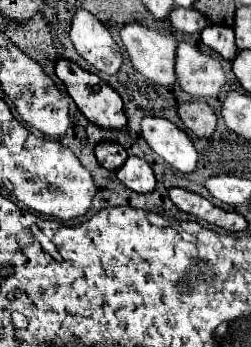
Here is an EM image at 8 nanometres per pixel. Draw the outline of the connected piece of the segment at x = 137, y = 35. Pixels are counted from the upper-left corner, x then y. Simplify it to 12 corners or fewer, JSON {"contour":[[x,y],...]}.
{"contour":[[142,24],[120,38],[134,68],[160,86],[176,84],[178,42]]}

